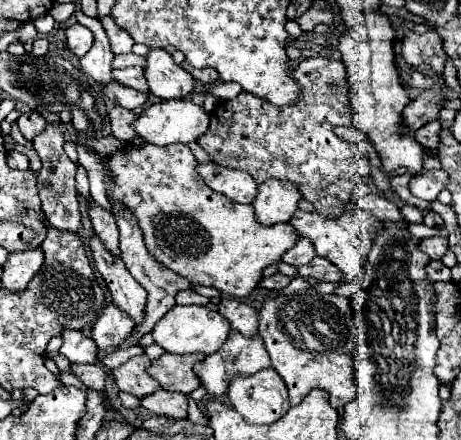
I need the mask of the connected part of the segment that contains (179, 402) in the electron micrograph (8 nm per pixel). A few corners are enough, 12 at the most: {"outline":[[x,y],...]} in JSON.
{"outline":[[158,390],[142,406],[158,416],[188,418],[188,396]]}

